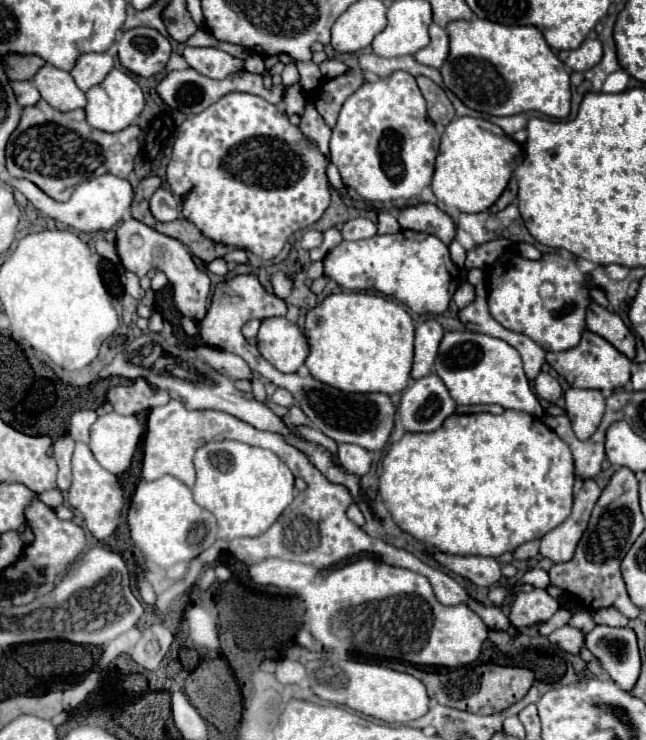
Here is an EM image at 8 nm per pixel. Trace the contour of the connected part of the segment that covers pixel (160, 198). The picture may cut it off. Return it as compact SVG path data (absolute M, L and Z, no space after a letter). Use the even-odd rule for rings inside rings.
M158 188L150 198L150 212L160 222L172 222L178 218L178 204L174 194L166 188Z

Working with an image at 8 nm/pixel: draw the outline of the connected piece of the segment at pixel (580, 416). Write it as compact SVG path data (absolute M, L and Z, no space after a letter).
M570 388L566 394L566 414L580 440L590 438L604 416L604 396L600 390Z

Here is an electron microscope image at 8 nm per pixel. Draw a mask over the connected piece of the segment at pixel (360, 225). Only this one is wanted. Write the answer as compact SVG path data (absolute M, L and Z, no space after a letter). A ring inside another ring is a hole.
M354 218L348 220L342 226L342 236L344 240L362 240L362 238L372 238L378 232L376 224L368 218Z

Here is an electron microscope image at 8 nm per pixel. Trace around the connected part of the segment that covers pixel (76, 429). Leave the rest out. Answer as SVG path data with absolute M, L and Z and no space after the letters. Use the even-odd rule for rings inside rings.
M84 410L84 412L76 412L70 418L70 436L76 442L88 442L88 428L90 424L96 420L96 412L92 410Z

